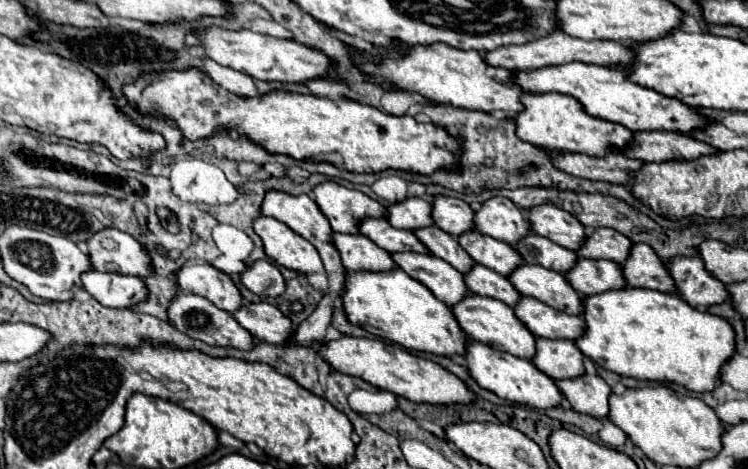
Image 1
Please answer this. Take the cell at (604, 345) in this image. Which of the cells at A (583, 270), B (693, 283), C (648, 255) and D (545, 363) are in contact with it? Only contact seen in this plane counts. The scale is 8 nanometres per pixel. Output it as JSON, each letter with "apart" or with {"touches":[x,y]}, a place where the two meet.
{"A":{"touches":[604,291]},"B":{"touches":[688,303]},"C":{"touches":[650,289]},"D":{"touches":[578,348]}}

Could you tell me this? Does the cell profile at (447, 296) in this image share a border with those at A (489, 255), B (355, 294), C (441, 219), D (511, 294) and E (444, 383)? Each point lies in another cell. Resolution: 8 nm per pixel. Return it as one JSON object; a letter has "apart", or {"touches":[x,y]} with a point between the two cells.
{"A":"apart","B":{"touches":[424,285]},"C":"apart","D":{"touches":[465,283]},"E":"apart"}

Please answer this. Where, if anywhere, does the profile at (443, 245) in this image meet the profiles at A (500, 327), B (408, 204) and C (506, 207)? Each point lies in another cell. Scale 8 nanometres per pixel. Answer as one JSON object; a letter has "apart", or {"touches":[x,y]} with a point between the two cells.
{"A":"apart","B":{"touches":[422,227]},"C":"apart"}

